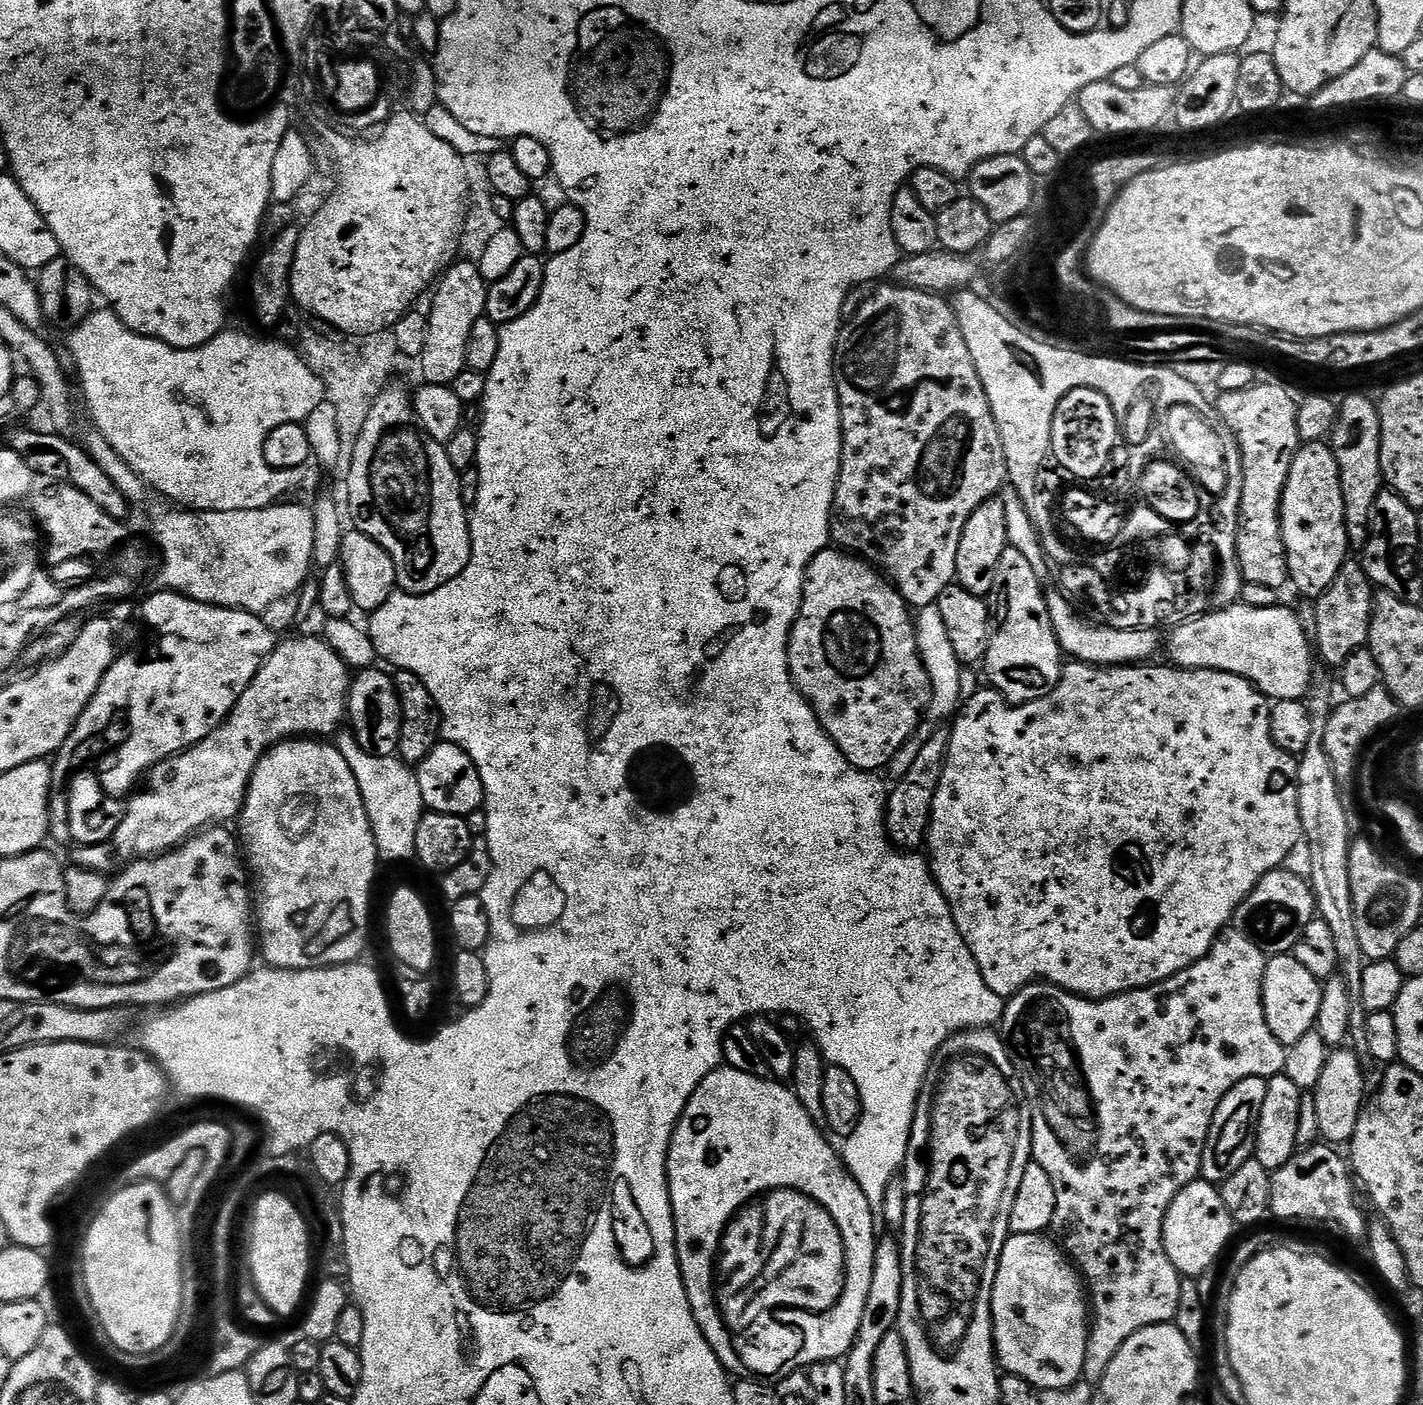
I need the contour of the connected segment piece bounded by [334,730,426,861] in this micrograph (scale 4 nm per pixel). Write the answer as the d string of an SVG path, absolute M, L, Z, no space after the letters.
M338 731L334 743L342 758L346 758L350 770L354 770L354 778L358 782L358 790L370 818L377 853L383 859L385 856L388 860L411 861L416 855L414 834L418 834L418 822L426 811L424 799L420 797L418 790L415 771L410 770L409 765L399 758L375 756L362 750L351 731Z

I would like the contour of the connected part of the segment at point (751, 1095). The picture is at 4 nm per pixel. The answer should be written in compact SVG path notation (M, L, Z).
M721 1066L712 1071L688 1099L688 1105L684 1107L668 1147L668 1193L676 1231L678 1266L682 1282L686 1286L686 1294L690 1298L690 1310L702 1310L706 1316L710 1316L710 1336L704 1336L706 1342L710 1342L712 1348L716 1342L715 1346L720 1348L720 1352L729 1352L728 1336L724 1336L724 1328L720 1328L720 1316L716 1316L716 1308L712 1308L712 1251L716 1248L716 1236L720 1236L724 1220L728 1220L732 1208L736 1208L740 1200L755 1201L756 1196L763 1192L772 1192L775 1188L783 1190L787 1185L793 1186L793 1190L803 1189L809 1192L814 1202L818 1202L828 1211L830 1218L836 1223L838 1234L842 1236L844 1289L836 1305L810 1325L806 1354L839 1361L851 1350L858 1334L858 1326L862 1322L862 1309L866 1306L870 1278L873 1277L874 1254L878 1243L878 1216L867 1201L866 1194L862 1194L862 1186L858 1186L858 1182L854 1182L849 1174L841 1153L832 1149L831 1142L824 1137L810 1114L806 1114L802 1102L798 1102L796 1093L787 1083L779 1084L772 1079L742 1074L742 1070Z

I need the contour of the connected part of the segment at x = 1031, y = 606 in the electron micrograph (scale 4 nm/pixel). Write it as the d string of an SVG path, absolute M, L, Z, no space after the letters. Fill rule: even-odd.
M1012 547L1006 549L1002 558L998 558L998 574L994 577L992 592L987 596L988 611L992 614L992 633L988 639L988 649L982 661L982 668L988 671L987 683L1013 705L1029 704L1031 700L1042 698L1058 686L1062 671L1062 653L1060 643L1054 634L1050 622L1050 612L1046 606L1045 585L1034 574L1029 559Z

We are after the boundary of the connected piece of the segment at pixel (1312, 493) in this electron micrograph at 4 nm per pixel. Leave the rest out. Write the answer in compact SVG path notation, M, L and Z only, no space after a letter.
M1301 443L1286 478L1280 521L1291 587L1296 587L1304 598L1318 598L1338 578L1338 570L1350 556L1340 471L1327 443Z

